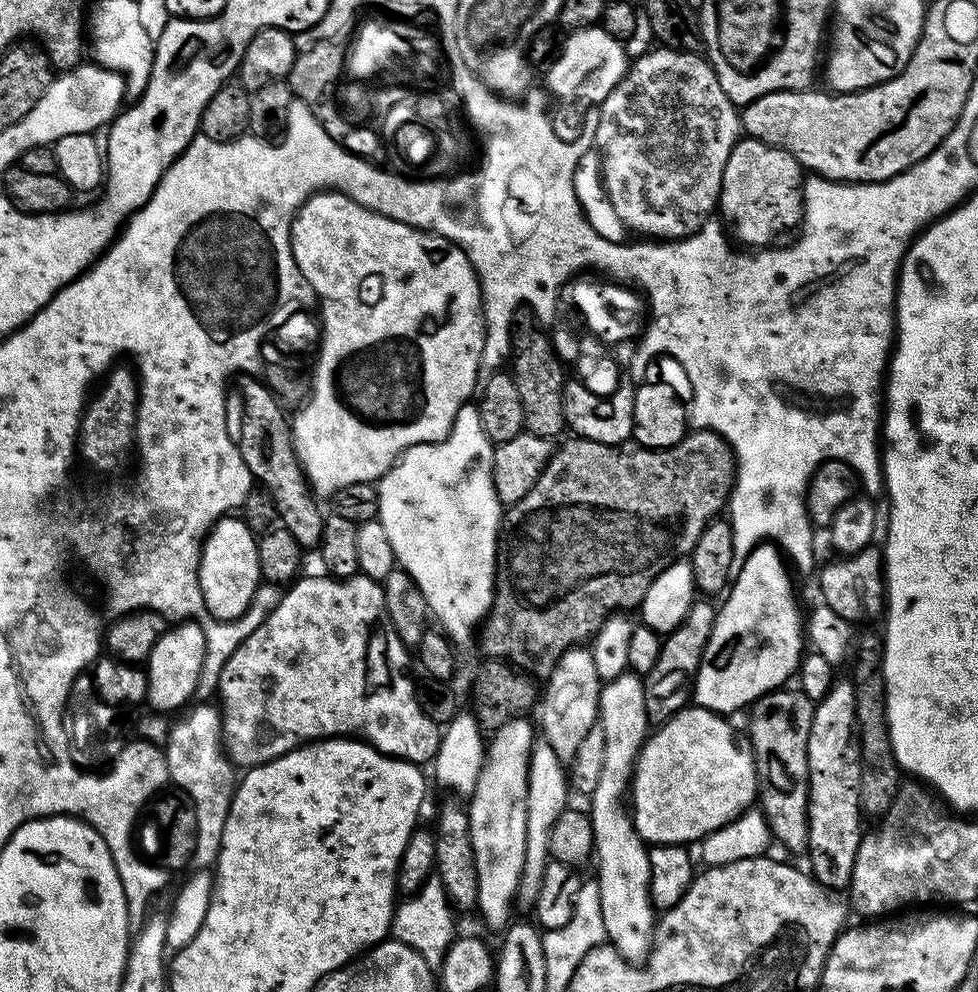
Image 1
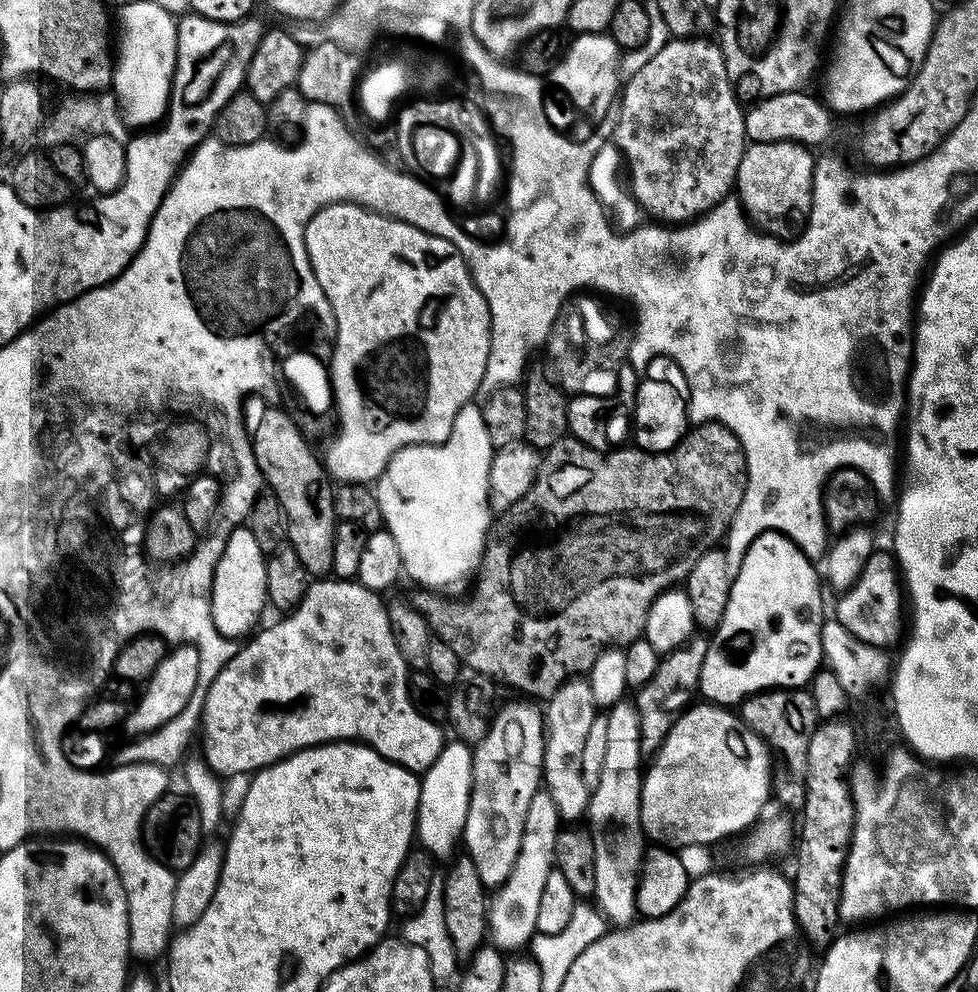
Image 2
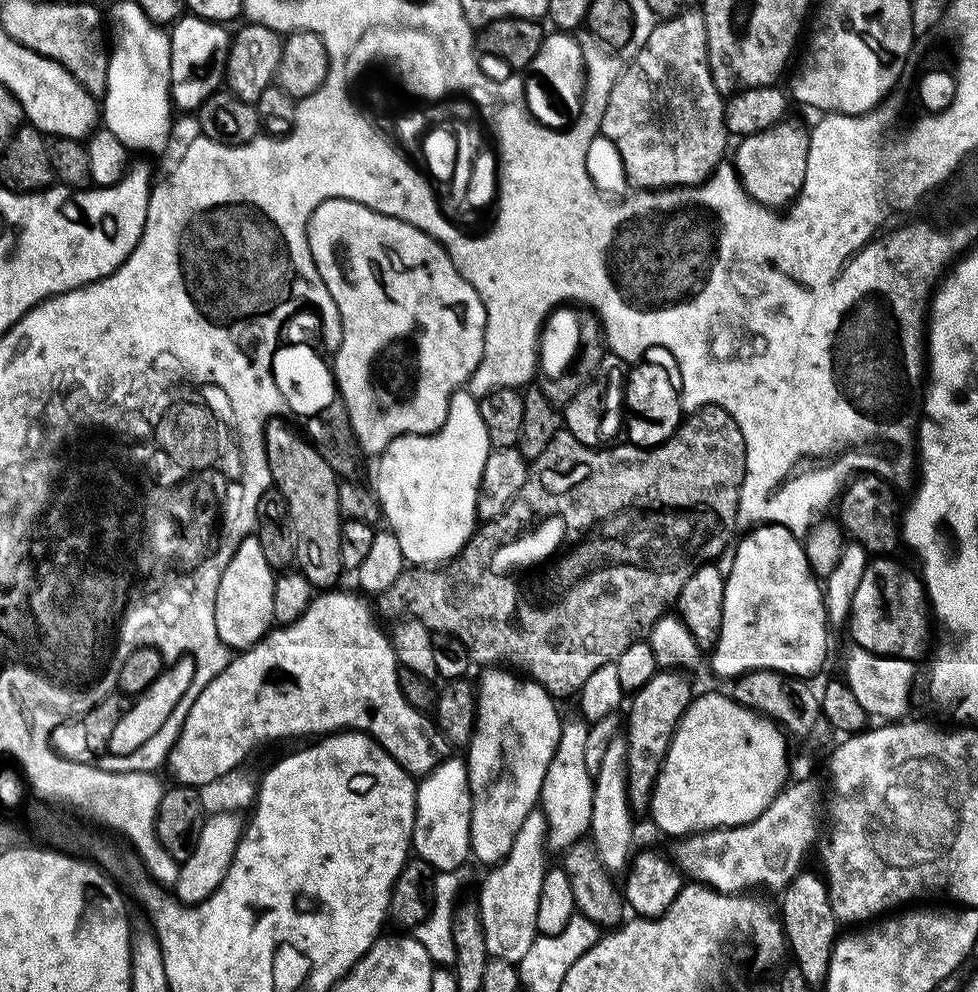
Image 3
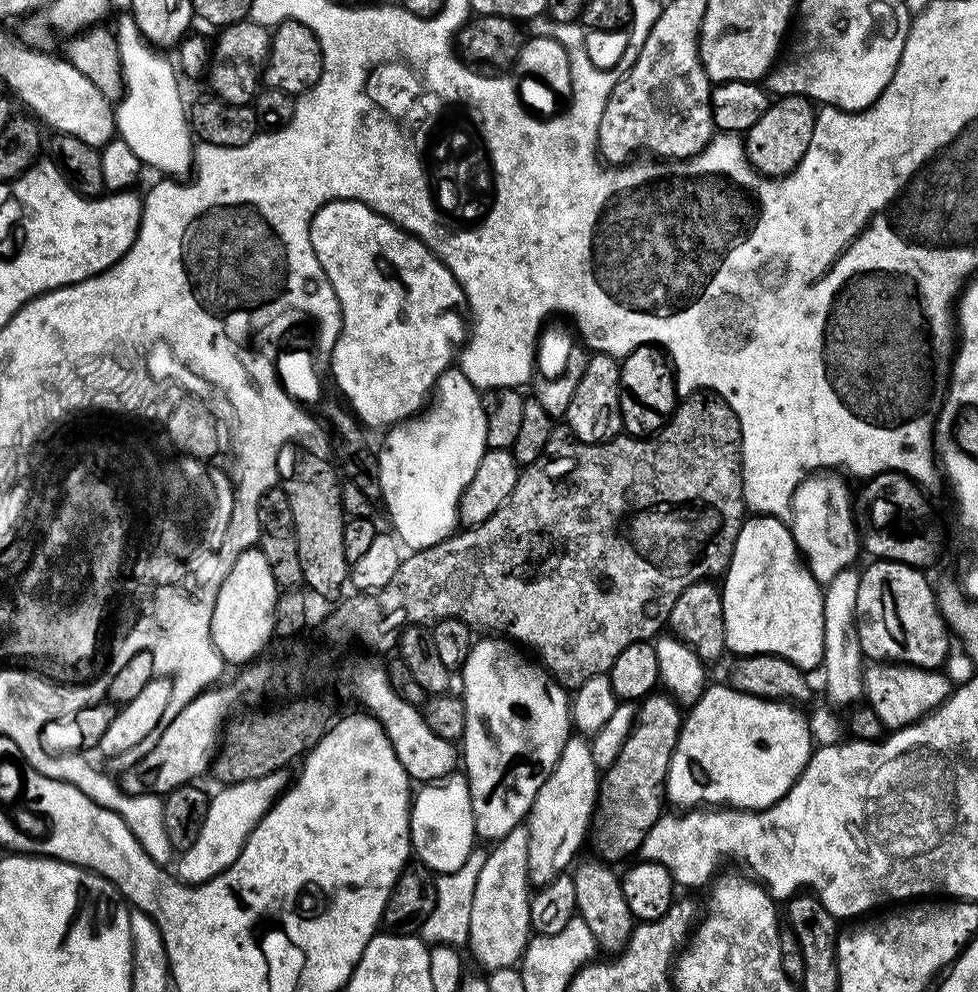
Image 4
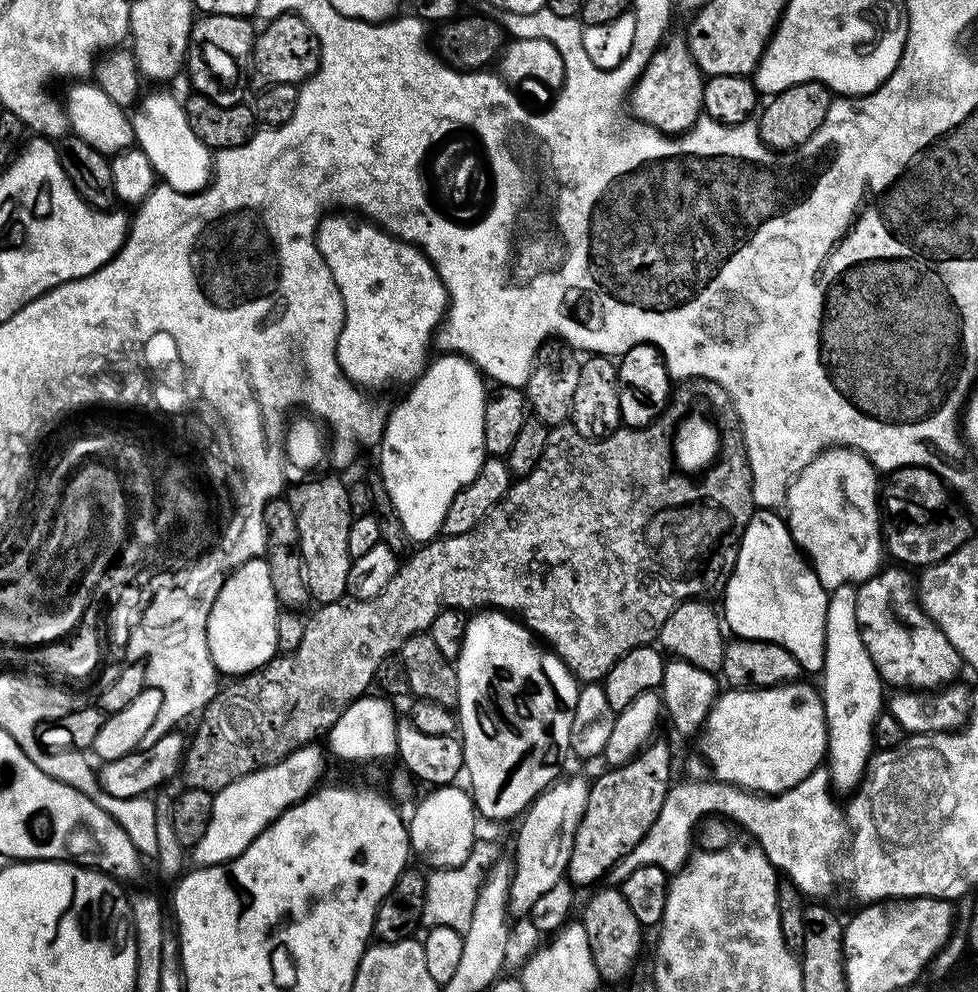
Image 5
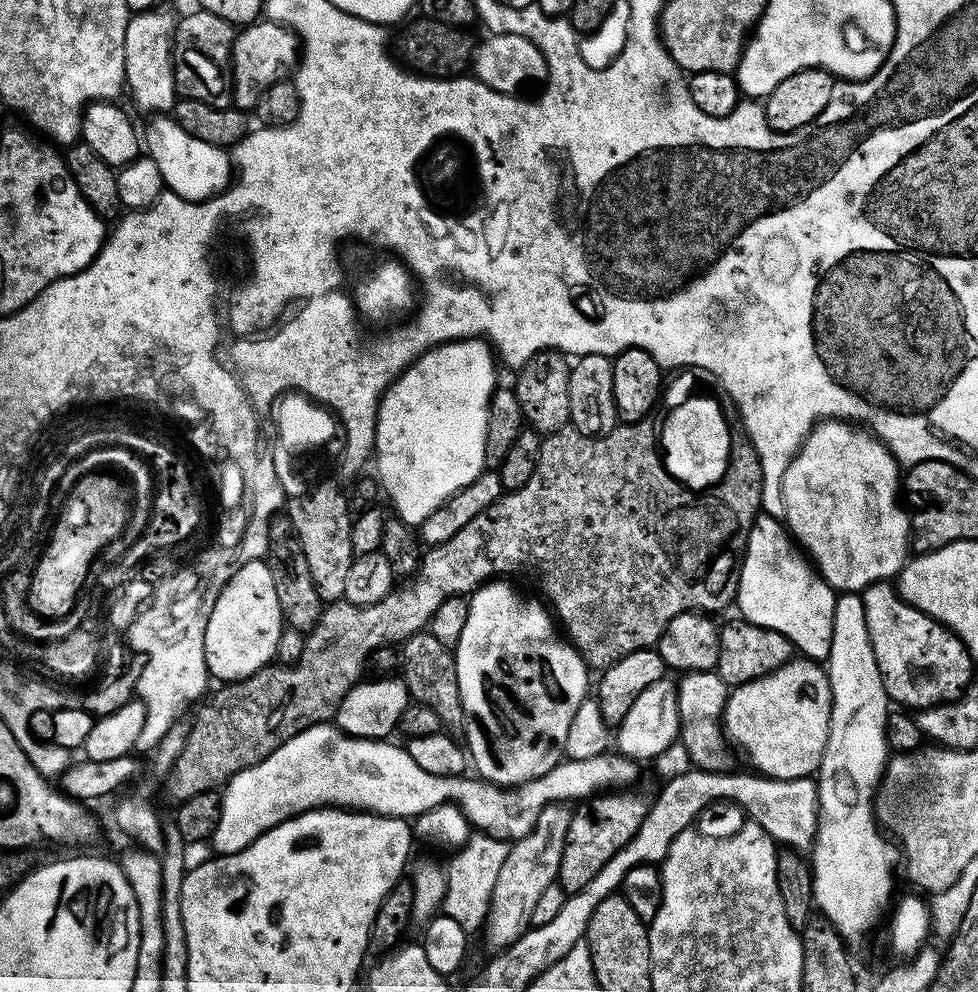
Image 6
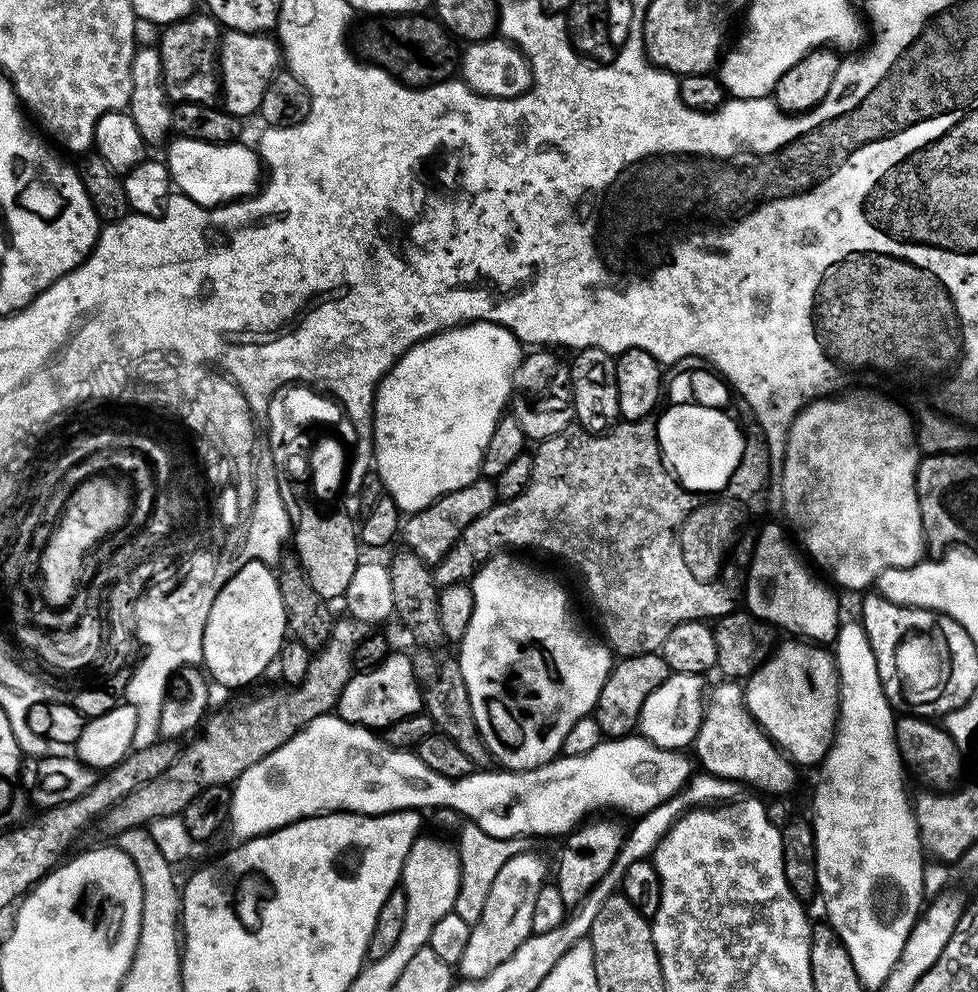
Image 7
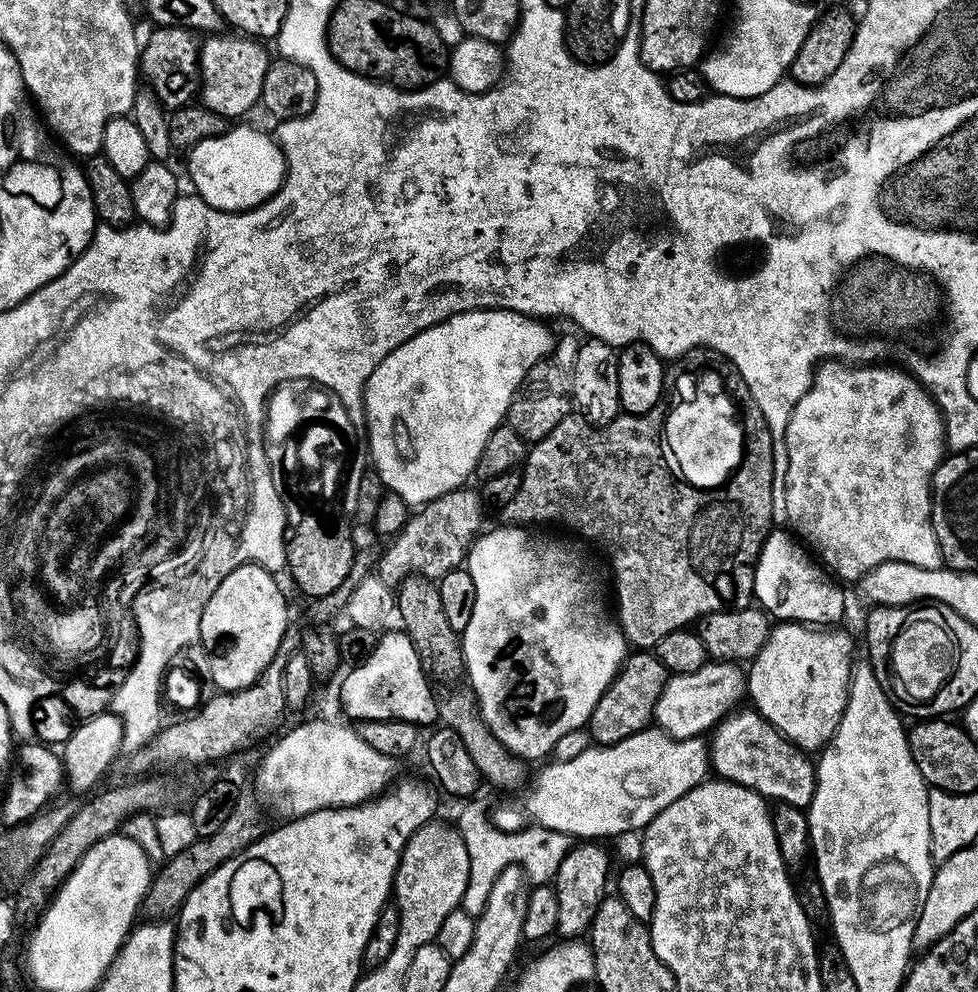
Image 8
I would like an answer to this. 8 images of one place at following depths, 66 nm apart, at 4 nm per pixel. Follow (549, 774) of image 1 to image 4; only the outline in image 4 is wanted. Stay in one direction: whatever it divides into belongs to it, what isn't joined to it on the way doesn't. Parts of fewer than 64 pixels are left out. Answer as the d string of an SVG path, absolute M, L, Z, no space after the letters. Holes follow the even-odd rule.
M521 826L510 830L491 845L486 862L478 873L478 886L474 886L474 906L470 906L470 934L468 948L477 962L488 972L517 965L523 957L532 931L530 924L530 881L528 879L528 829Z

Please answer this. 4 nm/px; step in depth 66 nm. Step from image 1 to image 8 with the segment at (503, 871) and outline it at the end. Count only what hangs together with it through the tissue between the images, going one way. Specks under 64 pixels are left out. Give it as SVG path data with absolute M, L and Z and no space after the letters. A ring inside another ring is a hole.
M504 527L508 528L496 528L493 532L477 535L467 552L466 567L470 578L474 578L474 590L478 590L478 598L474 602L474 615L470 618L470 626L466 626L462 634L466 680L472 691L476 693L476 700L480 703L482 710L482 718L486 726L490 726L494 738L498 738L498 742L502 742L506 750L510 750L514 756L519 756L525 762L540 759L543 761L551 753L554 742L562 738L562 734L587 725L594 706L598 706L602 694L612 685L613 678L620 671L630 645L624 639L624 632L616 623L609 605L608 608L604 605L604 592L600 589L599 582L592 580L591 574L584 569L578 553L571 552L566 545L559 544L556 540L543 540L540 536L531 536L528 533L531 531L527 527Z

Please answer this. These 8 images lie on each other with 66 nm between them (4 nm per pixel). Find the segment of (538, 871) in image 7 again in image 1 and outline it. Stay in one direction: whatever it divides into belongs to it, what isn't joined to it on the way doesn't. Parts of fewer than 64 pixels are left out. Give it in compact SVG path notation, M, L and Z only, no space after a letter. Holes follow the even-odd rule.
M587 647L568 649L556 663L552 673L546 677L542 695L534 716L542 738L554 750L560 761L571 762L578 754L578 746L586 739L586 734L597 727L600 718L600 689L602 681L598 670L594 670L594 658ZM537 716L537 717L536 717ZM540 719L540 724L539 720Z

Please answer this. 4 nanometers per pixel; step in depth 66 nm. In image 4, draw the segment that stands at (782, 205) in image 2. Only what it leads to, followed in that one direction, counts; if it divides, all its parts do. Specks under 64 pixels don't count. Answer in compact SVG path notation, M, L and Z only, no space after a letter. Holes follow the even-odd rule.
M781 96L769 103L766 114L743 137L744 152L752 167L769 178L779 178L793 172L806 152L806 146L810 146L817 115L813 101L806 96Z

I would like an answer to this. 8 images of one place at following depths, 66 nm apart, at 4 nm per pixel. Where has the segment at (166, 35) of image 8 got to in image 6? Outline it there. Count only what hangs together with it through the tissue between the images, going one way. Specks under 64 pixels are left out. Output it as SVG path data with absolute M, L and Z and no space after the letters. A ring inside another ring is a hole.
M195 10L176 21L176 43L172 53L174 82L177 93L185 100L206 102L210 106L231 108L232 99L232 43L237 29L226 18Z

